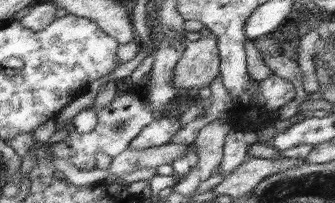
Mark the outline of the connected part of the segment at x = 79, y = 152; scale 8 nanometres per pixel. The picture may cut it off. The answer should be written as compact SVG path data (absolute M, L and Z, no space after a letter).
M119 93L119 97L114 97L107 107L97 108L97 106L92 104L88 109L91 111L95 110L95 113L97 113L98 122L95 129L89 134L82 135L74 129L71 121L67 121L67 123L63 123L62 127L58 127L57 130L69 130L69 135L60 143L52 143L53 148L51 148L55 157L67 159L71 165L75 165L75 167L83 171L91 171L91 169L96 168L95 155L97 153L106 153L113 158L125 152L131 143L144 132L144 129L148 128L148 125L156 119L153 111L147 109L147 103L143 103L133 93L127 93L127 95Z

